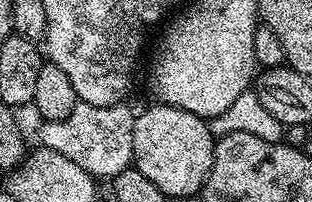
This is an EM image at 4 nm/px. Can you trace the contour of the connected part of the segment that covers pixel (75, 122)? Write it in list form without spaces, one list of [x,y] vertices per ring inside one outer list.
[[[77,101],[74,111],[66,115],[66,119],[44,121],[40,129],[39,144],[50,151],[58,151],[58,155],[66,155],[66,159],[78,163],[82,171],[97,179],[114,179],[117,174],[133,164],[134,155],[134,123],[133,110],[121,103],[110,107],[96,107],[94,103]]]

